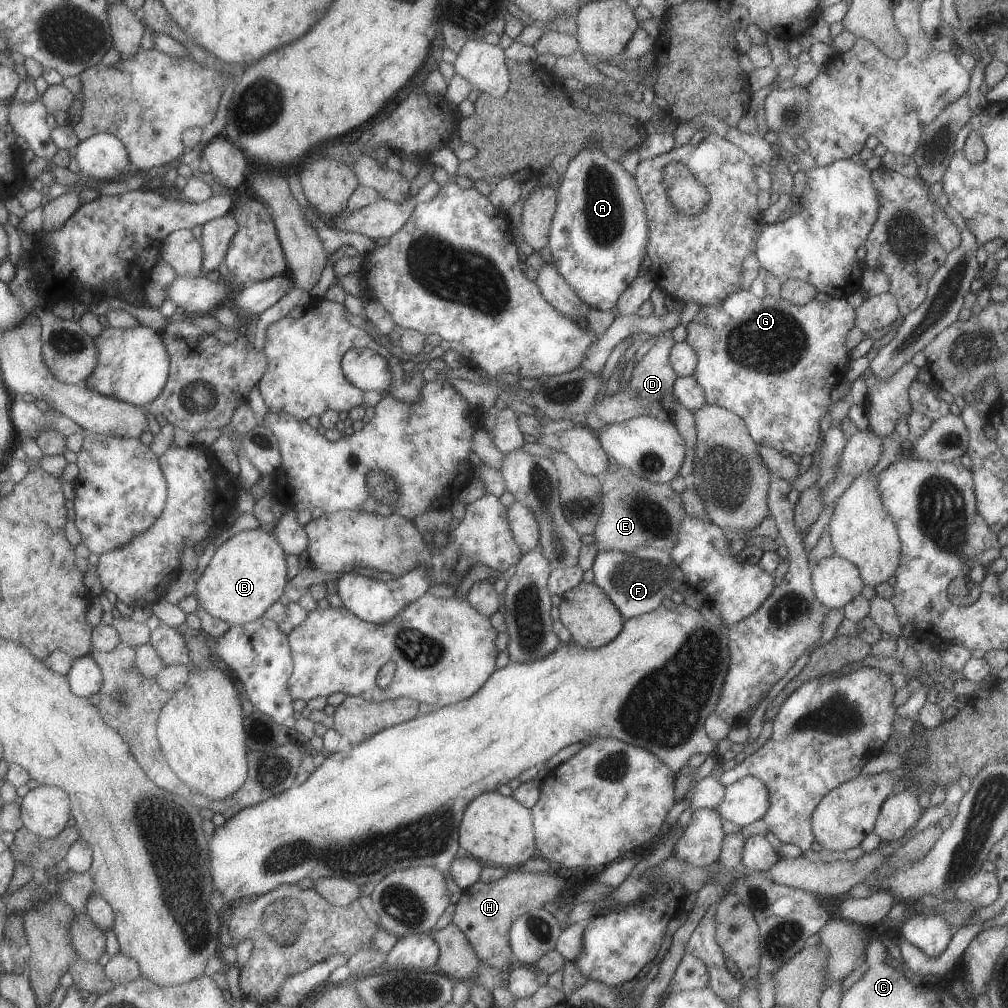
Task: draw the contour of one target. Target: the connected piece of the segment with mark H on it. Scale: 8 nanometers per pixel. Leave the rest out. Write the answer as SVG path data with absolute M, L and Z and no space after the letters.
M515 868L504 878L491 883L476 881L462 890L452 922L466 935L484 964L507 972L515 964L509 935L512 923L529 910L543 908L546 902L560 898L566 886L566 879L554 870L533 873Z

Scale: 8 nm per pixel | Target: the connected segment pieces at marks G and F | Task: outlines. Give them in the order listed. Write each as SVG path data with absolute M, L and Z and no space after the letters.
M742 289L740 292L731 294L728 298L725 298L722 304L718 306L701 306L699 313L686 326L687 337L685 341L694 349L698 357L693 376L704 389L707 403L735 412L746 423L750 436L759 445L771 446L781 453L798 454L801 457L804 454L816 453L818 448L820 448L820 443L822 443L821 428L819 427L820 419L826 411L830 410L830 406L832 406L832 389L844 382L846 372L848 372L849 362L852 360L849 357L850 351L846 347L846 337L848 336L848 332L855 326L856 315L855 308L845 298L832 299L828 302L814 299L808 304L797 305L789 300L784 300L782 297L775 298L774 296L766 295L764 298L758 298L749 289Z
M640 547L630 553L603 550L593 562L593 582L606 593L624 619L634 618L657 609L672 594L674 570L676 563L669 551L652 547Z

